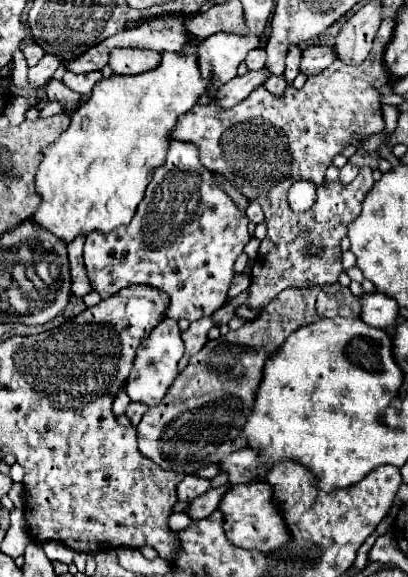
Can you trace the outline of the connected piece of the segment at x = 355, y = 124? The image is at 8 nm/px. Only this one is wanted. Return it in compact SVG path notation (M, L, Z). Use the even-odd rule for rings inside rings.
M381 56L367 58L361 64L345 64L343 60L335 60L327 66L321 74L309 76L303 88L287 86L283 96L271 94L265 86L255 88L245 100L241 100L233 108L219 108L217 100L211 100L207 106L195 104L187 116L179 118L175 126L175 140L187 140L199 144L201 162L207 170L223 174L235 188L247 196L249 200L257 202L265 212L267 222L267 236L259 246L259 254L255 258L251 270L251 286L249 286L249 300L237 310L239 316L255 320L261 310L285 288L307 288L319 284L333 284L341 274L341 238L347 236L347 224L353 222L361 212L361 202L365 192L375 184L373 170L362 167L351 184L327 184L325 170L329 168L331 160L341 154L341 150L349 144L351 136L357 132L359 138L381 132L385 128L383 112L381 112L381 92L379 86L391 84L391 74ZM297 180L311 180L317 184L317 200L311 210L303 214L295 214L287 202L287 190Z

